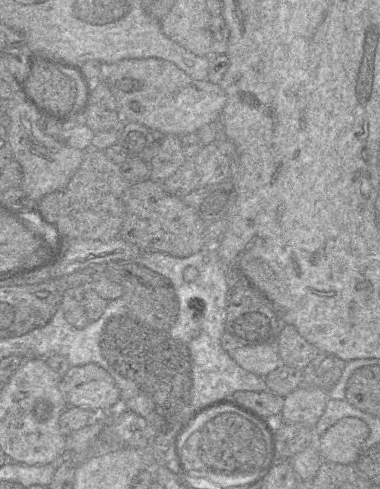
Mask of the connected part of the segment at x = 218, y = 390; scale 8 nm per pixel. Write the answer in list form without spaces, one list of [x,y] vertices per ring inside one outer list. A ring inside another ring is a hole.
[[[205,247],[200,252],[189,257],[179,258],[165,253],[142,253],[135,263],[158,273],[168,279],[174,288],[179,301],[177,320],[169,329],[168,334],[174,340],[184,343],[192,356],[192,387],[190,390],[191,406],[198,407],[220,398],[232,396],[237,391],[266,391],[265,377],[248,372],[241,368],[221,347],[221,337],[225,332],[226,303],[228,284],[226,281],[227,269],[219,258],[216,247]],[[188,267],[195,267],[198,271],[197,278],[192,282],[184,280],[184,271]]]

